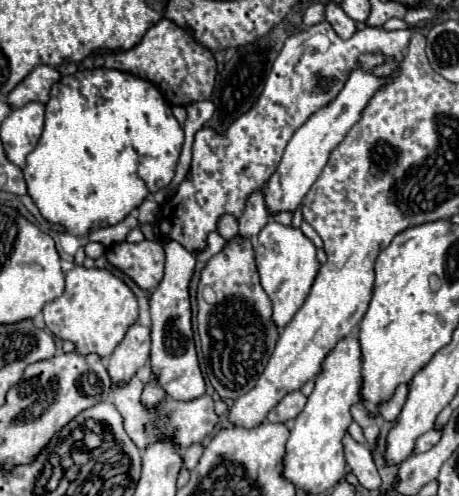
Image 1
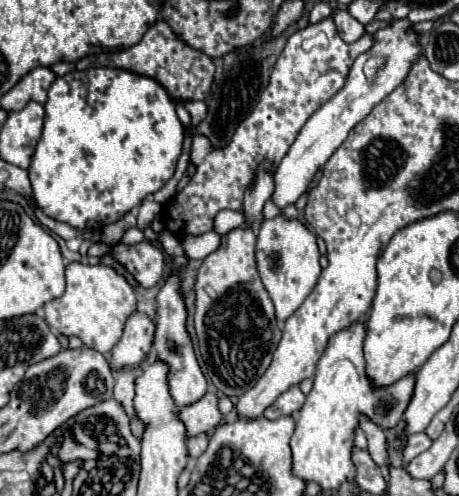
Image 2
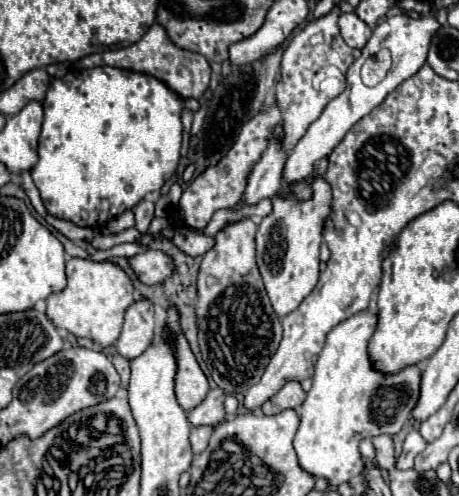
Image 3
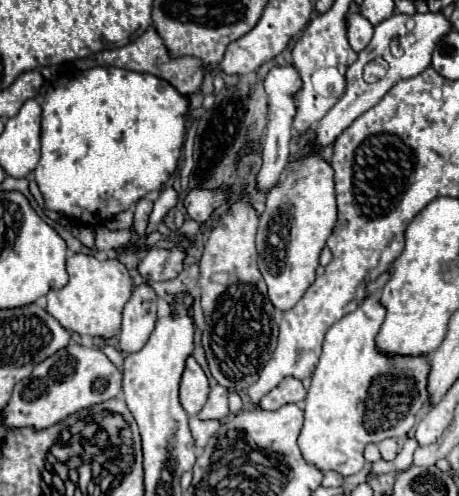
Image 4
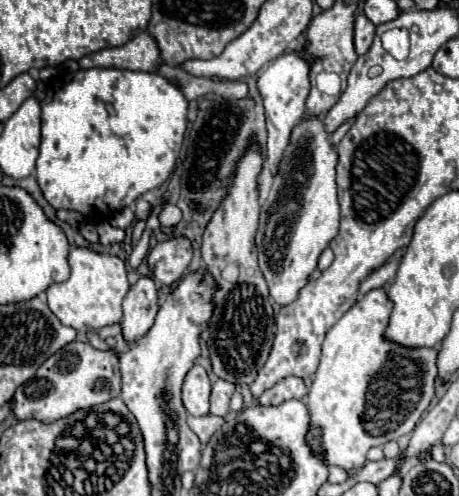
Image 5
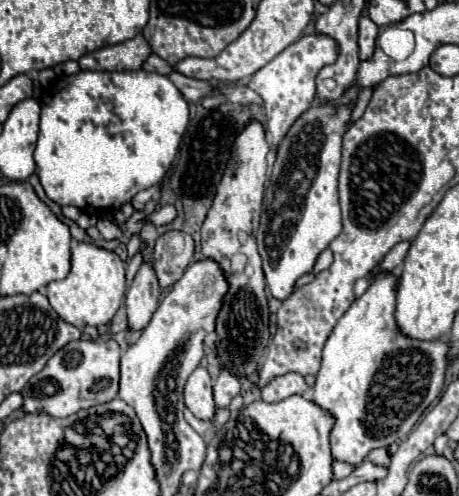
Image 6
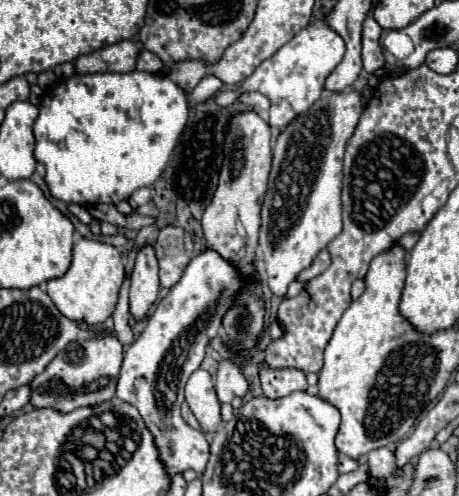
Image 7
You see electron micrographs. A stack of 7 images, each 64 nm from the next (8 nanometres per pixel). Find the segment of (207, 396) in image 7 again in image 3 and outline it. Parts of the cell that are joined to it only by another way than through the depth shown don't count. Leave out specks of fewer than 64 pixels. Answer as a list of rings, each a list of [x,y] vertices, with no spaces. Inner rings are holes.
[[[180,334],[180,340],[176,340],[176,352],[180,352],[180,372],[176,374],[176,398],[178,398],[178,404],[186,412],[190,412],[206,398],[210,388],[204,372],[200,370],[182,334]]]

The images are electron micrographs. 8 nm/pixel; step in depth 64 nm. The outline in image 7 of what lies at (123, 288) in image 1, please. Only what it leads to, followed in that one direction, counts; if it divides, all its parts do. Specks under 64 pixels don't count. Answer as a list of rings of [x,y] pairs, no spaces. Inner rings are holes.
[[[78,238],[74,244],[72,264],[64,276],[48,280],[46,292],[56,308],[70,320],[86,322],[88,326],[102,324],[112,316],[118,302],[118,292],[124,282],[124,262],[120,252],[112,244],[104,244],[90,238]]]

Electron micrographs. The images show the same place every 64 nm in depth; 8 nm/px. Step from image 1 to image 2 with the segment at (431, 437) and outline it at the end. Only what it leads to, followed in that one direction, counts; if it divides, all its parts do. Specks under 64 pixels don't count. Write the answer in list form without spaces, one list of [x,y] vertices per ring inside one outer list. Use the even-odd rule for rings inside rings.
[[[422,432],[418,434],[410,434],[404,446],[404,456],[402,456],[402,466],[408,466],[408,462],[412,458],[416,458],[418,454],[422,454],[428,446],[432,444],[432,440],[428,440],[428,436],[424,436]]]

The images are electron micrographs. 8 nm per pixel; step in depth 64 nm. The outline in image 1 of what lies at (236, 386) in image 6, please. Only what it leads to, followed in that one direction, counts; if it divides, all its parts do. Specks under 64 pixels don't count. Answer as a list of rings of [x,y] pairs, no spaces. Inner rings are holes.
[[[132,376],[130,382],[112,388],[112,402],[116,404],[118,412],[124,418],[124,428],[126,428],[128,436],[136,442],[136,446],[140,450],[144,450],[148,446],[148,440],[156,440],[156,436],[172,436],[172,440],[176,440],[176,444],[180,444],[180,448],[188,448],[194,442],[202,442],[214,430],[218,416],[214,412],[212,396],[204,394],[190,402],[178,402],[178,400],[170,398],[168,404],[164,404],[164,408],[160,408],[160,412],[144,412],[144,408],[140,408],[140,388],[142,386],[144,384],[136,376]]]

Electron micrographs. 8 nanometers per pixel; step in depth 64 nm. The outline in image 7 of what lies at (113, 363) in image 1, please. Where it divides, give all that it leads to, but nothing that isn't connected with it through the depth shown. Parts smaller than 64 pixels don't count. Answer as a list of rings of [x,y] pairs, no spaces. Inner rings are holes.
[[[150,244],[138,248],[136,264],[132,270],[132,284],[130,284],[130,312],[140,322],[148,316],[152,304],[158,298],[158,262],[154,248]]]

